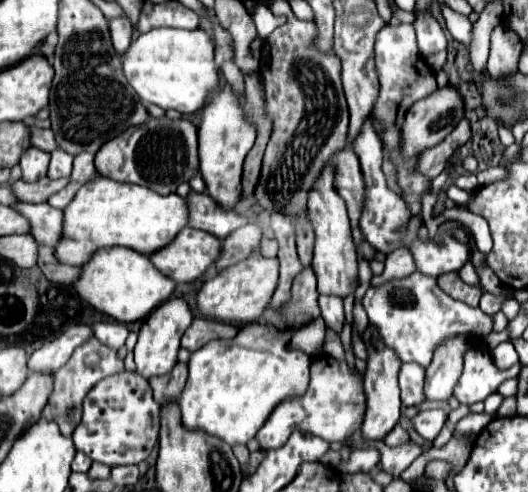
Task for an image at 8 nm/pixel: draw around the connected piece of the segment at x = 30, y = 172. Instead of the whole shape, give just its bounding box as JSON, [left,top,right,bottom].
[20,146,50,182]

